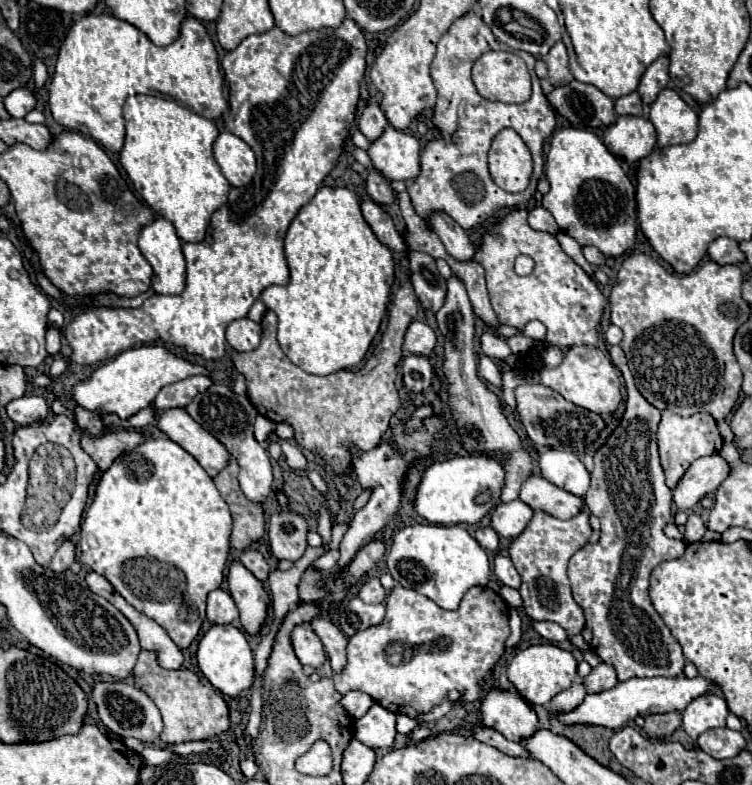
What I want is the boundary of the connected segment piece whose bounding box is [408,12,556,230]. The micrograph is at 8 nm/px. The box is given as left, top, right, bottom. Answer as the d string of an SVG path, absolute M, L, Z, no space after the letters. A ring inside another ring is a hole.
M474 12L458 18L450 30L440 38L438 50L432 62L432 80L438 90L438 102L434 106L434 124L440 130L442 138L432 140L420 154L420 174L408 186L408 194L416 214L428 224L428 218L436 212L446 212L454 222L458 222L464 230L474 228L476 224L488 220L498 210L514 210L532 200L536 192L536 184L542 176L544 168L544 140L552 136L556 126L554 110L550 102L542 94L540 80L534 74L536 58L528 52L518 52L518 56L526 62L532 76L532 96L522 104L504 104L484 100L474 82L472 82L472 66L484 52L490 50L508 50L506 44L498 42L490 28L482 22L482 18ZM514 128L534 156L534 174L530 186L524 192L510 194L502 190L488 174L488 150L492 138L504 130Z

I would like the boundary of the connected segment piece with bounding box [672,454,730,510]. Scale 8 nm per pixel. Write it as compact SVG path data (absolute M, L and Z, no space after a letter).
M720 454L698 458L672 490L672 502L678 510L690 510L706 494L714 492L728 476L728 464Z

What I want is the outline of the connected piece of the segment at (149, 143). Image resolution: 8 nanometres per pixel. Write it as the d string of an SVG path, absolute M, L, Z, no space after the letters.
M146 94L126 98L124 120L126 142L120 162L136 192L154 212L174 224L180 240L200 242L212 212L228 200L230 192L230 184L212 156L212 144L220 134L216 124L170 98Z

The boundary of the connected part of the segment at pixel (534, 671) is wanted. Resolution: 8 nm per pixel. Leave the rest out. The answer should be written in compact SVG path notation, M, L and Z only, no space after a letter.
M538 644L530 646L514 656L514 660L508 664L508 680L516 686L518 694L530 702L530 704L548 704L558 692L572 686L576 680L576 660L570 652L560 650L554 644Z

